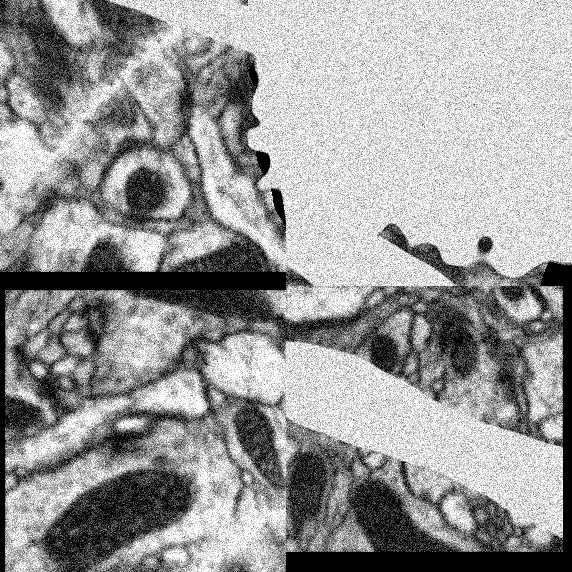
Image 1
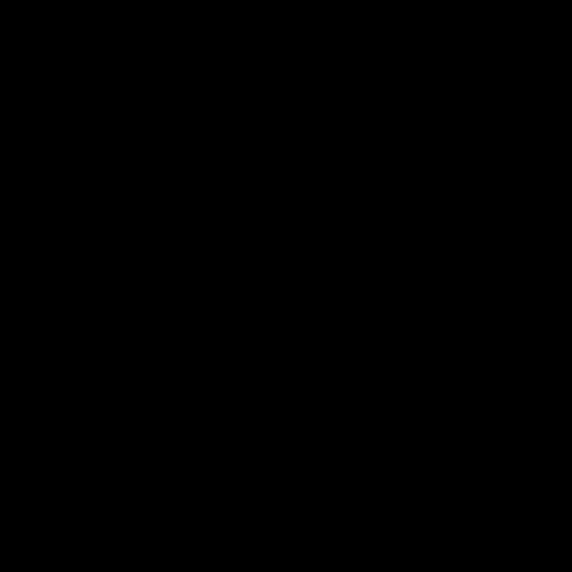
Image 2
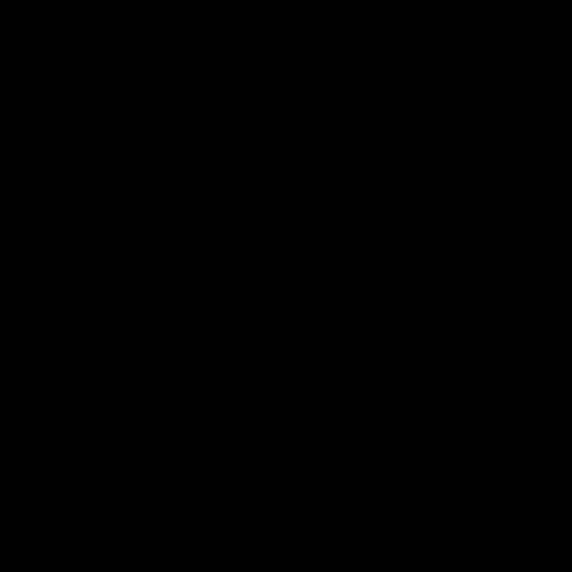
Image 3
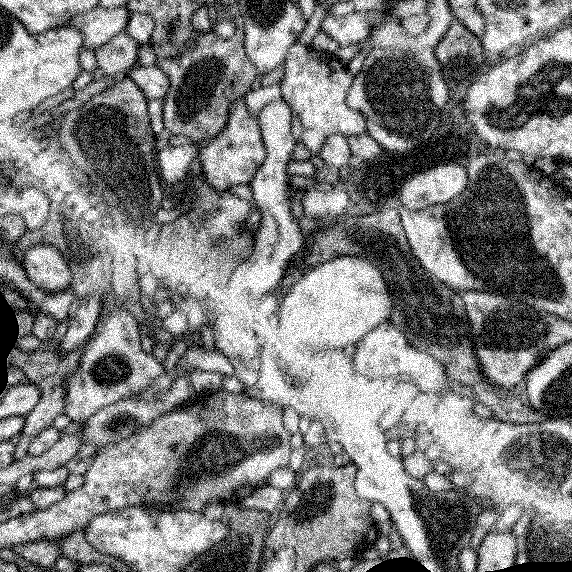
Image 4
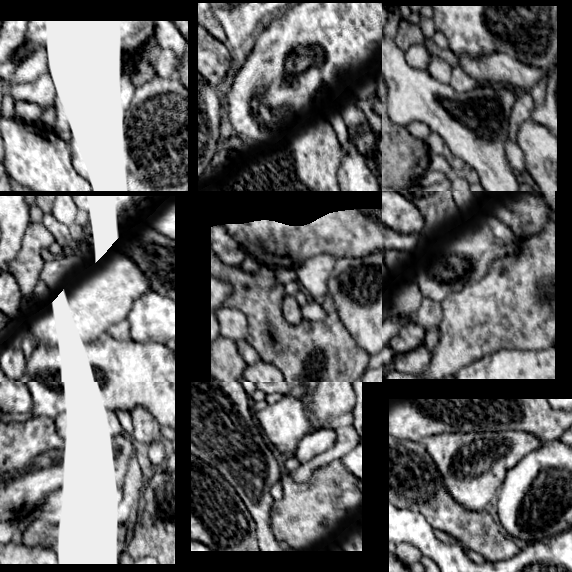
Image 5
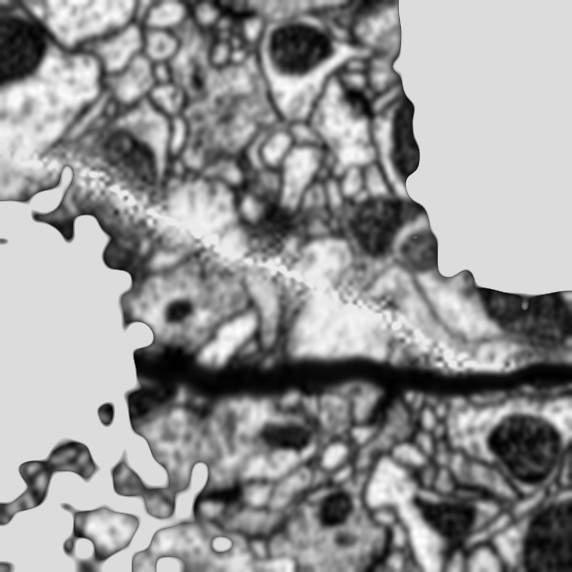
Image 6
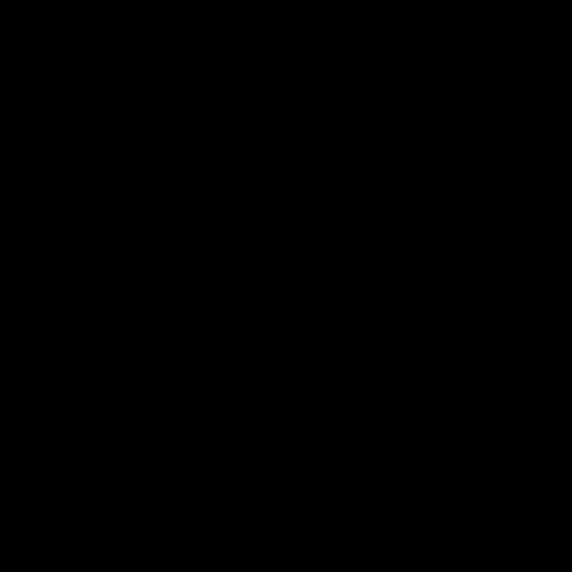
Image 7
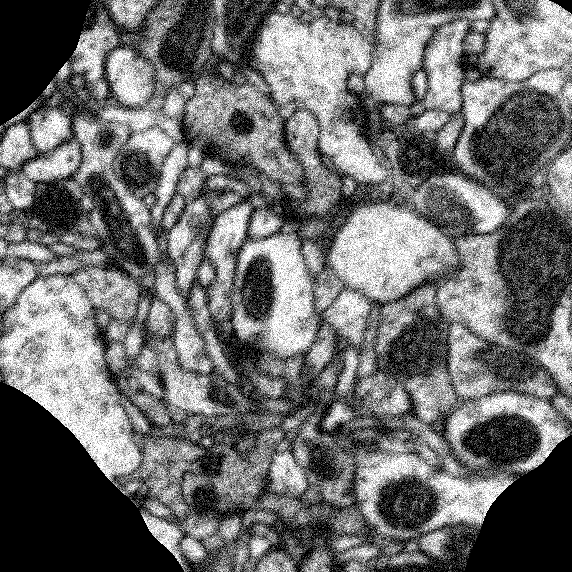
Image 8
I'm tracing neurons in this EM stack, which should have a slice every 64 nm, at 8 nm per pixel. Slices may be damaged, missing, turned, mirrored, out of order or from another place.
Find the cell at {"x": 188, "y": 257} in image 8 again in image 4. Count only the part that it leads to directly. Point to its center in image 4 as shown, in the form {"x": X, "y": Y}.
{"x": 278, "y": 240}

